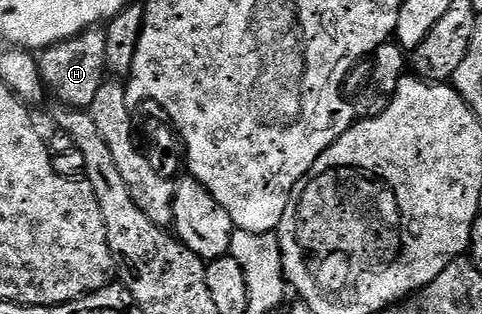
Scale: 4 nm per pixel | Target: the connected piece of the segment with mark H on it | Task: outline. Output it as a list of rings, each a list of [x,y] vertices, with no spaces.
[[[95,27],[41,50],[38,70],[43,86],[49,92],[51,89],[63,101],[63,106],[89,110],[92,99],[96,99],[96,91],[100,91],[102,84],[108,79],[107,59],[105,28]]]

